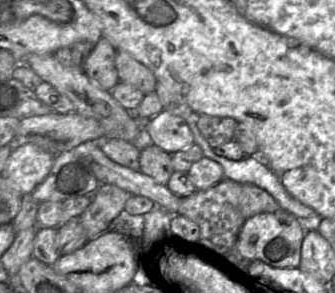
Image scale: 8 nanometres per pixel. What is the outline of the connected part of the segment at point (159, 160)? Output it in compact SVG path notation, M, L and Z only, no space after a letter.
M152 143L141 147L139 168L141 173L165 186L175 172L172 166L172 155Z

